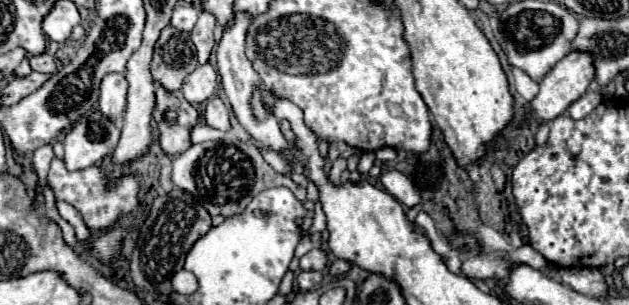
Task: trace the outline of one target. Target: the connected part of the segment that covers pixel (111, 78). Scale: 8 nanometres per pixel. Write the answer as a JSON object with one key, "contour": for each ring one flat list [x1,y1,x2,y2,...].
{"contour":[[110,73,104,77,102,87,100,87,100,111,104,117,108,117,114,123,120,123,120,117,124,115,126,109,126,91,128,83,124,75,120,73]]}

